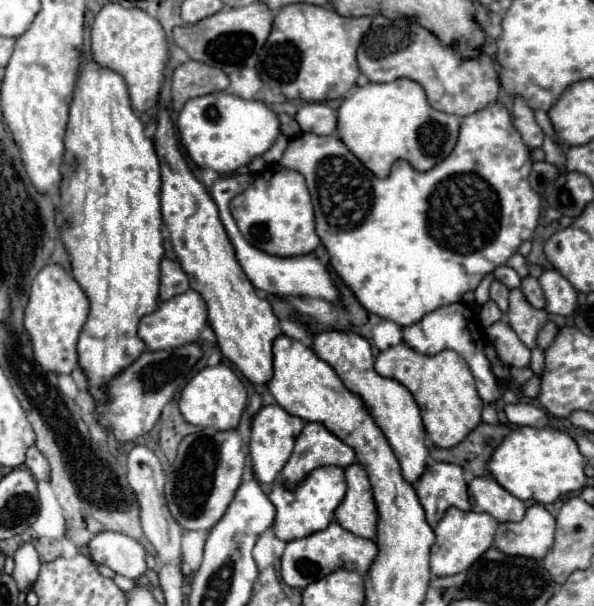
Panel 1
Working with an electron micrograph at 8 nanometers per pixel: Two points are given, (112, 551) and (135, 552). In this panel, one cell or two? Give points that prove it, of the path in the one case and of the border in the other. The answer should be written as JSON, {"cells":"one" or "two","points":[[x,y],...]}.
{"cells":"one","points":[[122,541]]}

